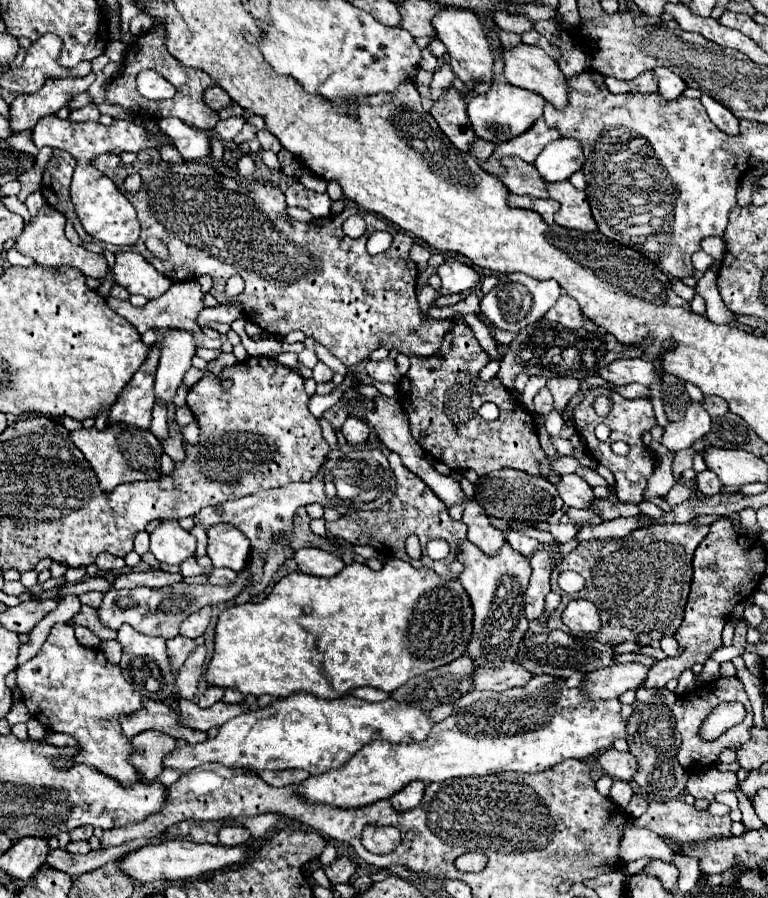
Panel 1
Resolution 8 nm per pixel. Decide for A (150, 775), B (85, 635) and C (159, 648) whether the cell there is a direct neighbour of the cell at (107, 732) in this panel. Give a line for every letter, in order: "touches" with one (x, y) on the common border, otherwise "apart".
A: touches (131, 763)
B: touches (78, 641)
C: touches (129, 682)

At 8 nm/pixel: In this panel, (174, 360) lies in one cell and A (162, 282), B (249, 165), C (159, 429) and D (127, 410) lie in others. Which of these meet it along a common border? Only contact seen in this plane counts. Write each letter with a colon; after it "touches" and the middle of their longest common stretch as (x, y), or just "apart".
A: apart
B: apart
C: touches (161, 402)
D: touches (155, 371)

